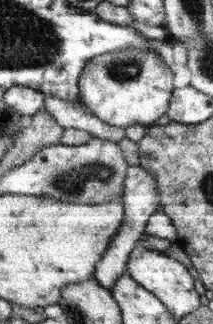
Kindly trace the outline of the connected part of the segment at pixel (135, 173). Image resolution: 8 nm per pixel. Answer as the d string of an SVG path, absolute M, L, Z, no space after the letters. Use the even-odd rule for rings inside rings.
M140 165L128 166L126 178L124 178L124 190L122 192L124 193L125 217L121 222L121 228L113 236L112 244L102 254L101 261L97 264L97 273L94 274L94 280L98 281L98 285L106 288L108 291L125 274L126 265L129 264L130 254L138 246L138 241L144 238L142 234L149 216L152 216L154 212L161 208L162 201L155 176L149 170L143 169Z

